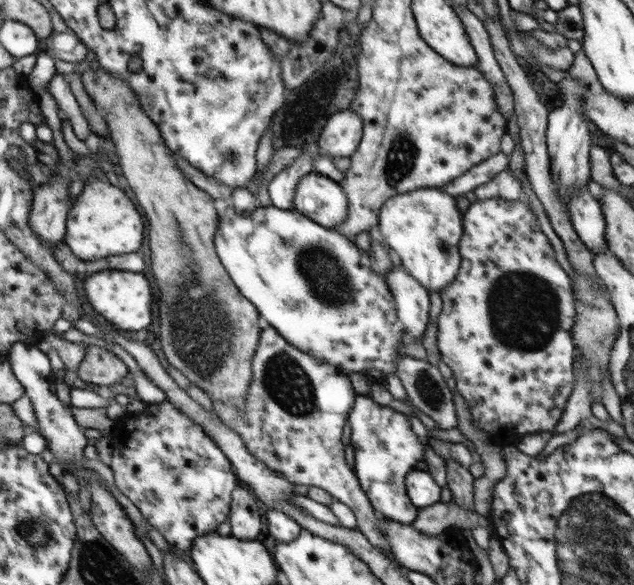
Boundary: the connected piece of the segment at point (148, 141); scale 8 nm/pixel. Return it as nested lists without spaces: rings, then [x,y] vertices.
[[[102,67],[96,71],[88,69],[82,73],[81,79],[91,99],[106,112],[107,127],[119,157],[118,165],[122,168],[146,219],[150,221],[150,269],[160,289],[158,317],[164,319],[160,321],[164,355],[172,367],[181,371],[196,387],[203,389],[213,403],[230,404],[243,410],[245,395],[253,376],[252,360],[261,335],[261,315],[251,301],[240,295],[240,290],[218,258],[213,241],[218,233],[219,216],[213,200],[206,191],[196,188],[179,168],[158,126],[142,109],[135,91],[126,80]]]

